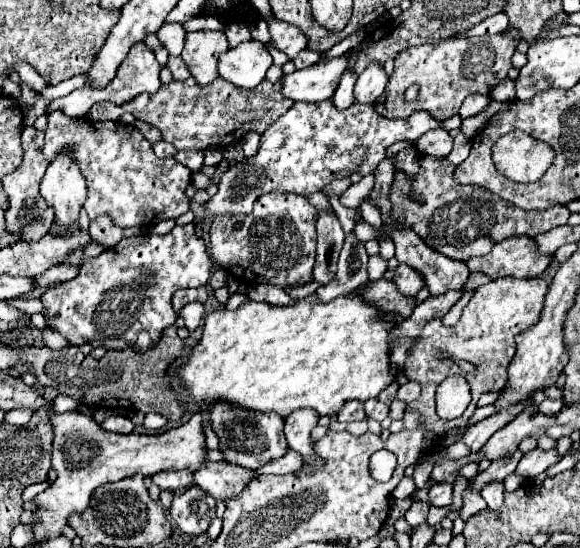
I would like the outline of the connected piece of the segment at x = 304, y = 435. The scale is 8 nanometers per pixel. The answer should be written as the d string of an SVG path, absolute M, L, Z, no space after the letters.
M301 409L285 417L287 445L289 449L301 453L305 467L311 471L319 471L325 465L325 459L315 453L315 441L311 439L311 431L318 425L319 418L319 414L313 409Z

